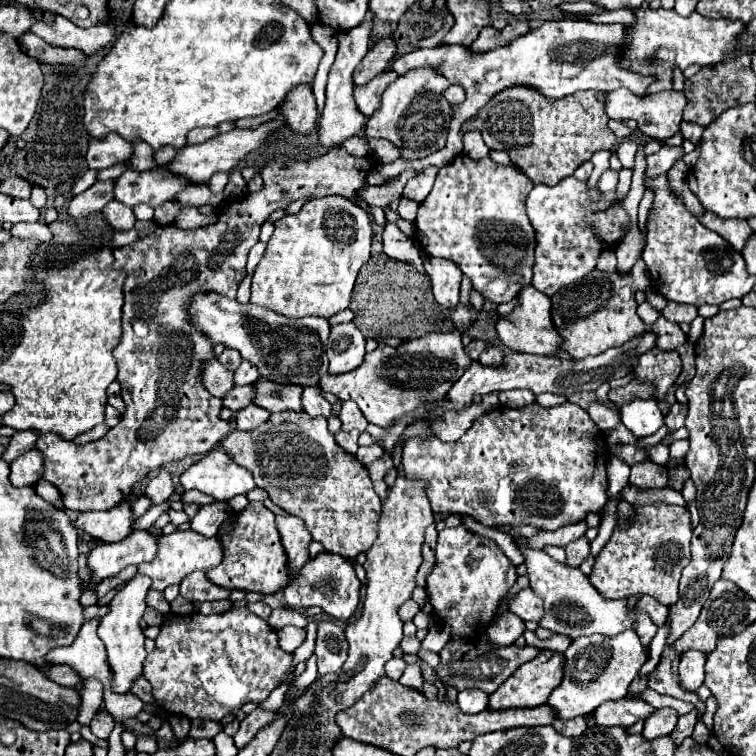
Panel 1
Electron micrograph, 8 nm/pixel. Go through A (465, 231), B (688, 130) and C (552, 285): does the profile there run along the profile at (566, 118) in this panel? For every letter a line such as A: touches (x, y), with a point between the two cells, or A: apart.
A: touches (526, 175)
B: apart
C: touches (555, 183)

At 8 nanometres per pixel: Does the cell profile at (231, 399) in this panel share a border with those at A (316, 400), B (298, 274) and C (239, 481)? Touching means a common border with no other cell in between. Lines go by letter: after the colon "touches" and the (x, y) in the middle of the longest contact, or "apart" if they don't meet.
A: apart
B: apart
C: apart

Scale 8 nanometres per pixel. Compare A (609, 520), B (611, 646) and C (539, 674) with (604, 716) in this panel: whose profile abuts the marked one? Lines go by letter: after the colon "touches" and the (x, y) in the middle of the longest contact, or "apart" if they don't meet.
A: apart
B: touches (607, 701)
C: apart

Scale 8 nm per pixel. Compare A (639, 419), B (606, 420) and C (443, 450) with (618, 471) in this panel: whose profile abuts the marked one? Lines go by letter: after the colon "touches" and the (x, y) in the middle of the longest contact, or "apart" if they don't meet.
A: apart
B: apart
C: touches (607, 478)

